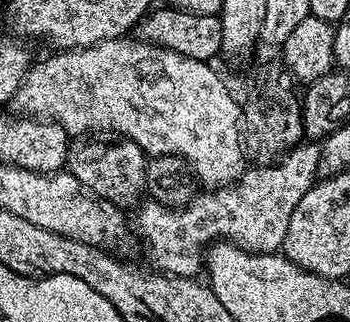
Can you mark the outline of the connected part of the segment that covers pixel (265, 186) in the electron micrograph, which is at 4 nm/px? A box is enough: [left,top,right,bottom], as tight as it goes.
[135,142,320,277]

